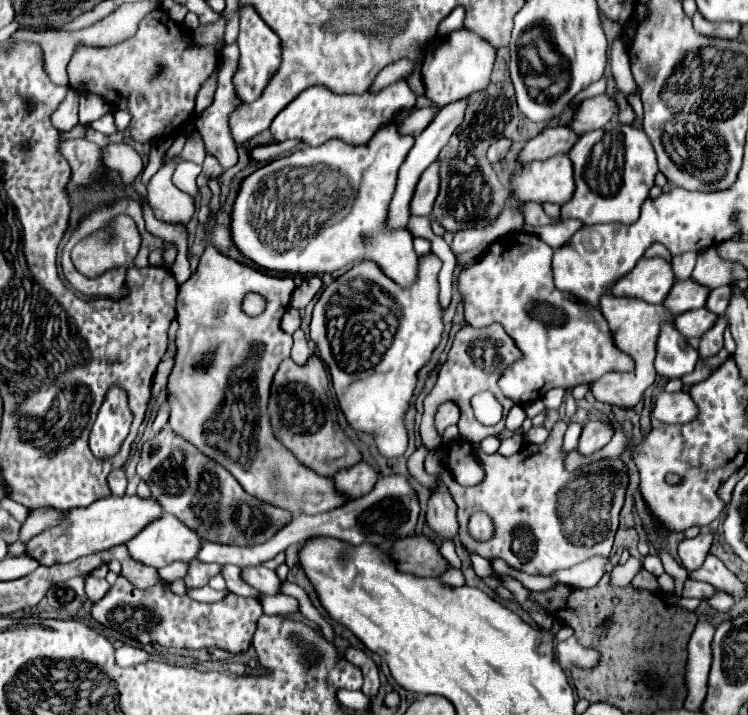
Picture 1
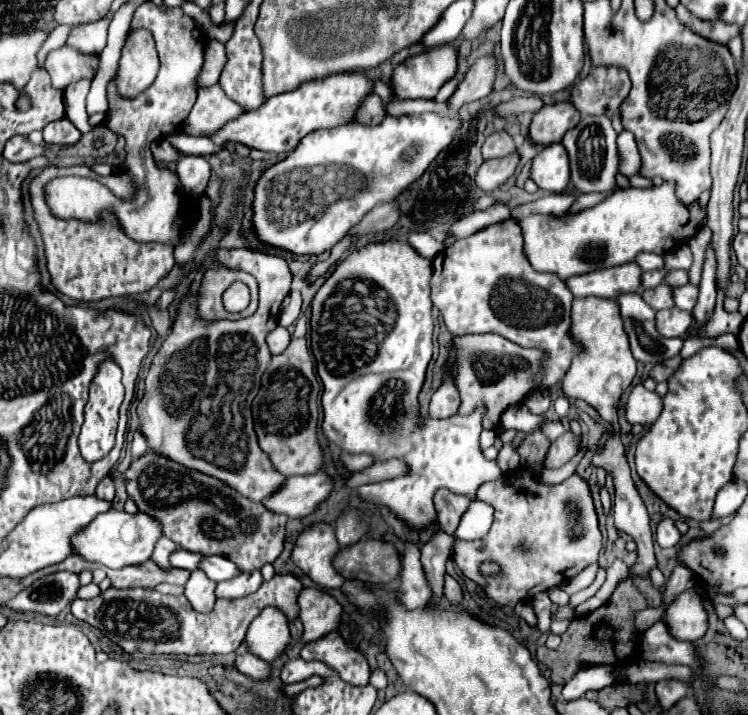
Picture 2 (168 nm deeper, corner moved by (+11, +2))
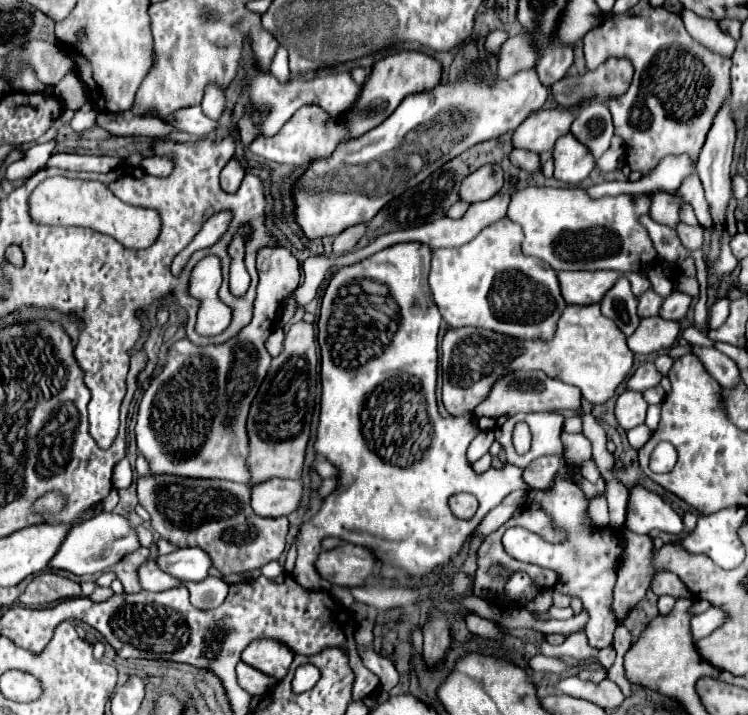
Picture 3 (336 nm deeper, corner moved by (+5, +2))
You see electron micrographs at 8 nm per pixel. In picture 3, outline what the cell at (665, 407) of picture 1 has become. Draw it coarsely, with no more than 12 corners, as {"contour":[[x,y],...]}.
{"contour":[[640,392],[618,396],[616,418],[624,430],[644,424],[648,402]]}

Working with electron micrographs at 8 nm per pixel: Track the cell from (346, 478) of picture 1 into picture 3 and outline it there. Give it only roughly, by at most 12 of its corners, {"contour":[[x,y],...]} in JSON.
{"contour":[[272,478],[252,488],[258,516],[298,510],[302,480]]}

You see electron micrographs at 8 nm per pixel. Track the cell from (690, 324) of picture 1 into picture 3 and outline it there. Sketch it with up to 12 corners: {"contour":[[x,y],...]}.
{"contour":[[642,318],[628,338],[634,354],[670,350],[680,322]]}

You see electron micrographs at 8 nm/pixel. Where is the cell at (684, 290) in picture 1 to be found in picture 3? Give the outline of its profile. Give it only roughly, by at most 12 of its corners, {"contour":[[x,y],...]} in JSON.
{"contour":[[646,290],[640,296],[642,318],[658,314],[664,298]]}

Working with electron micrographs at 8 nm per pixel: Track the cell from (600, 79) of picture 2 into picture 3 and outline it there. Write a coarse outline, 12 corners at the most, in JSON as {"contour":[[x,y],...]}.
{"contour":[[608,58],[584,76],[552,86],[554,100],[578,110],[608,104],[630,88],[634,66]]}

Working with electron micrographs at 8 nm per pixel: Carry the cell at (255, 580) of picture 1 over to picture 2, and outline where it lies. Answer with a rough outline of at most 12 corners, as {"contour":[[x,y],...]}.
{"contour":[[204,556],[198,564],[214,582],[240,574],[224,556]]}

